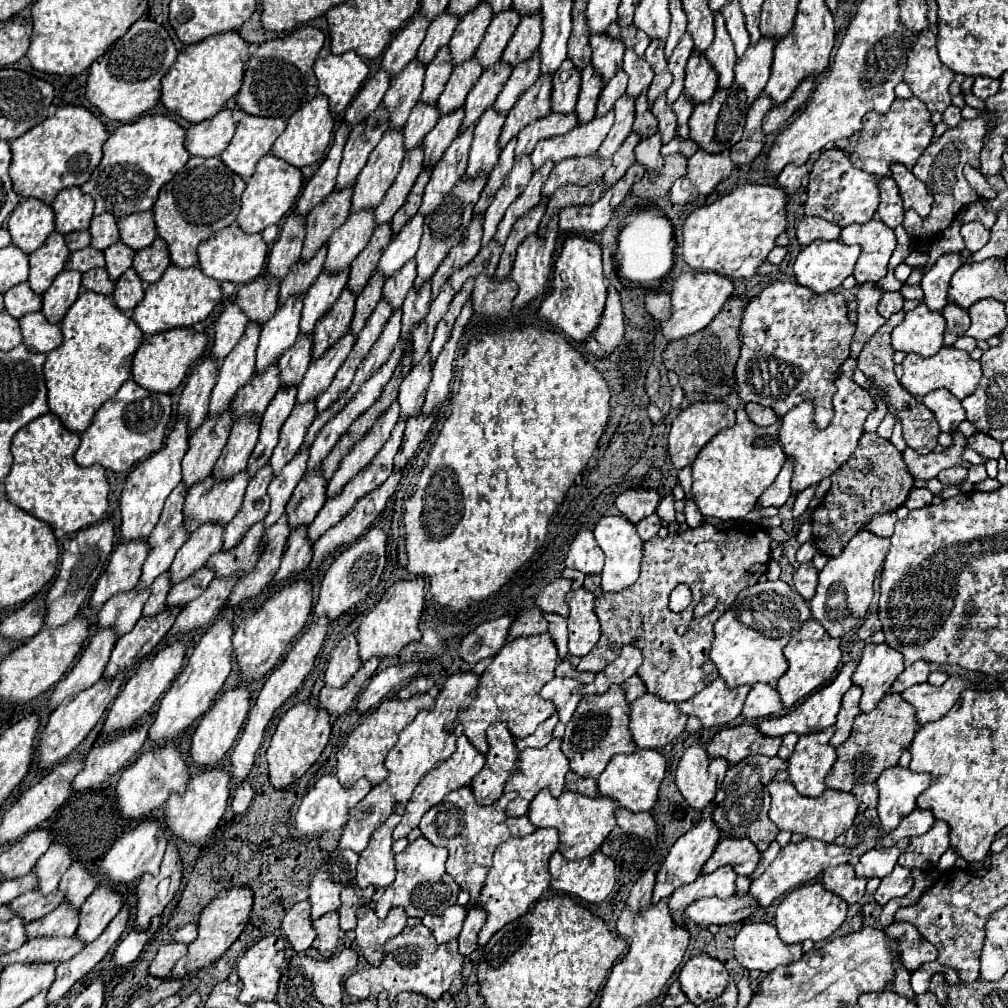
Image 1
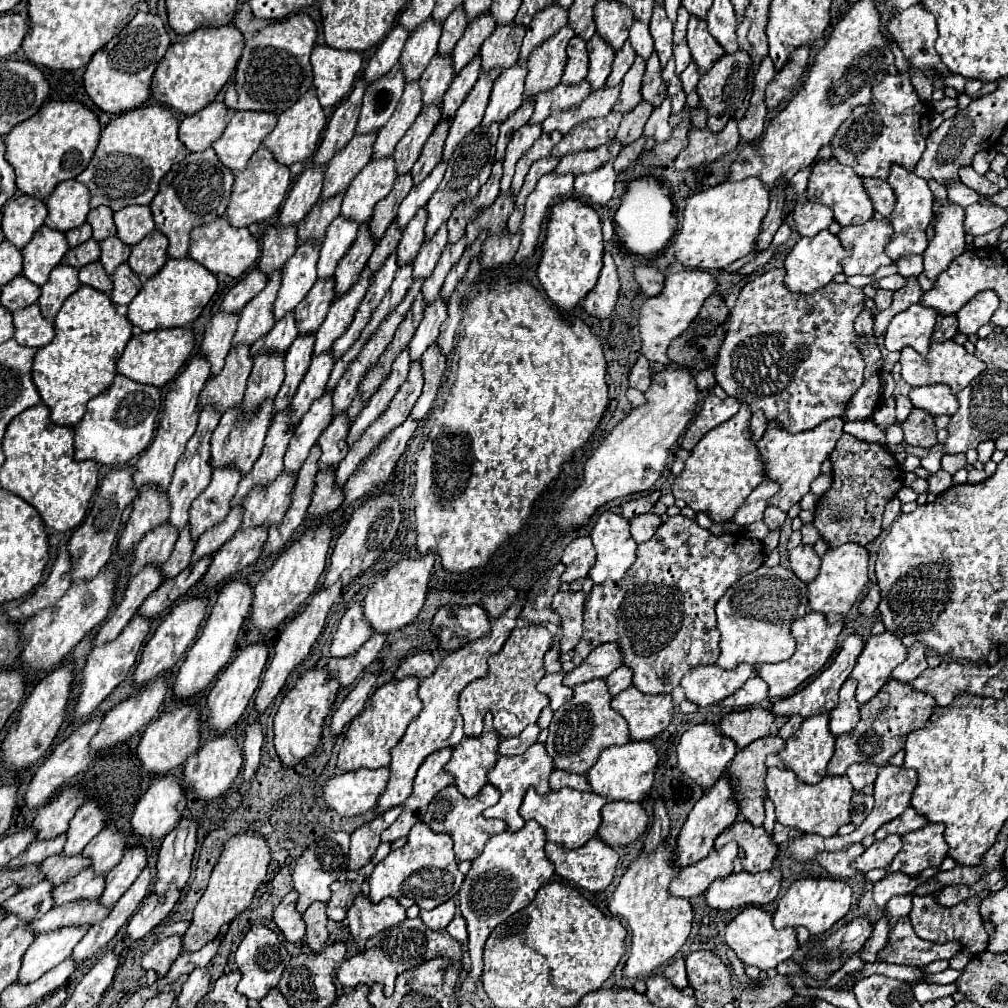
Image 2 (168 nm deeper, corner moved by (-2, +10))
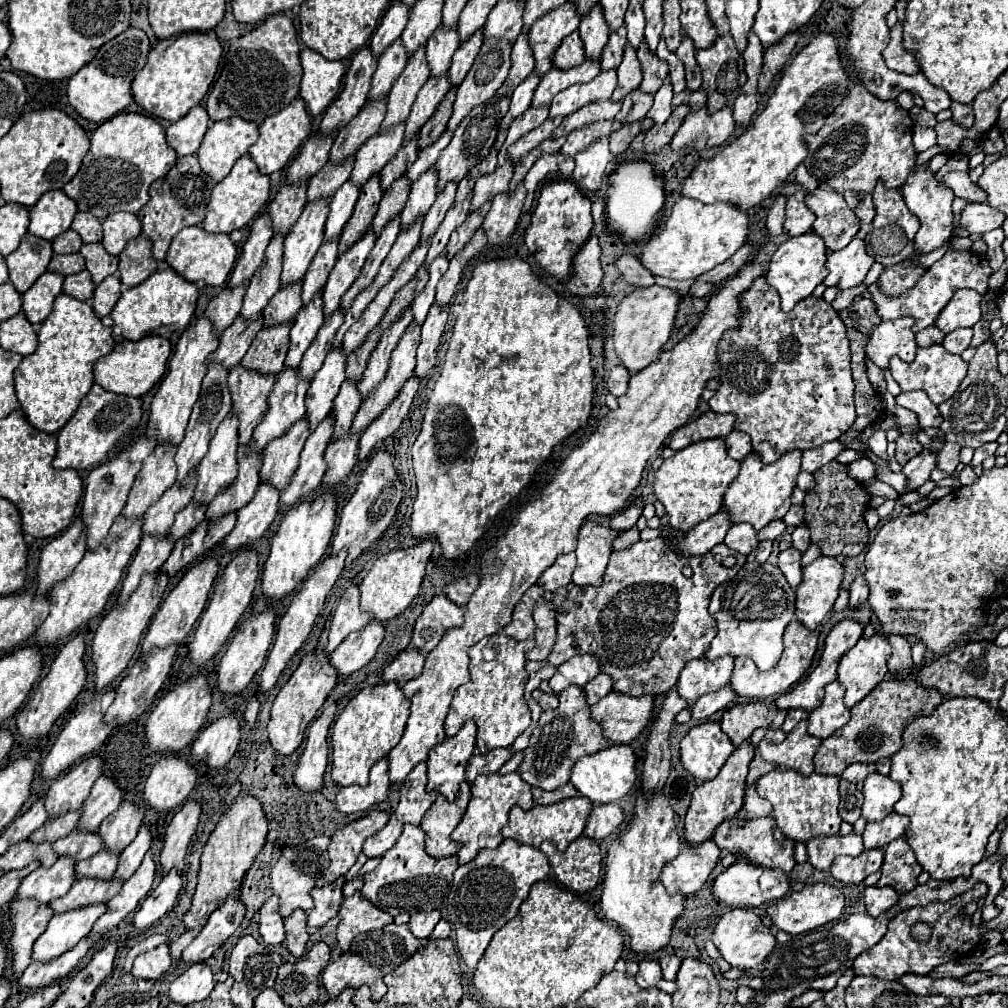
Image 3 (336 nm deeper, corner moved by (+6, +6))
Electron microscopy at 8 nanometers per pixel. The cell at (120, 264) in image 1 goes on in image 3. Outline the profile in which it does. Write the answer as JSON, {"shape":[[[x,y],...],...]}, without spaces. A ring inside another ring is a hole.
{"shape":[[[92,243],[92,245],[82,245],[80,253],[86,259],[86,269],[90,271],[90,275],[94,277],[94,283],[102,283],[104,277],[116,273],[118,269],[118,257],[108,255],[106,249],[102,247],[102,243]]]}

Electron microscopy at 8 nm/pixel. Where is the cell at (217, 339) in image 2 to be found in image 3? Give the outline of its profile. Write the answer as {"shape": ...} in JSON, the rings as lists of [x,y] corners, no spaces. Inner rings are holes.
{"shape":[[[238,287],[238,291],[222,291],[218,297],[214,297],[208,303],[204,317],[210,319],[216,337],[220,337],[220,333],[228,329],[234,323],[234,319],[240,315],[244,293],[246,293],[244,287]]]}

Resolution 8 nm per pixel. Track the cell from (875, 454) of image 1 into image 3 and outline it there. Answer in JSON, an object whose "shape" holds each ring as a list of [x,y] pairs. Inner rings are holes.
{"shape":[[[836,459],[820,467],[814,473],[816,487],[806,493],[806,525],[812,533],[812,543],[822,551],[822,555],[832,557],[856,557],[864,551],[870,539],[870,529],[866,527],[864,513],[870,507],[870,493],[862,483],[848,475],[848,465]]]}

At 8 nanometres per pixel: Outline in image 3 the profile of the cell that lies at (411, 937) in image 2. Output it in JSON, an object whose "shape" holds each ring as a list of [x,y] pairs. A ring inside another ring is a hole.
{"shape":[[[392,923],[382,929],[374,929],[370,933],[360,933],[354,939],[350,951],[344,953],[340,959],[336,959],[332,965],[328,965],[322,971],[322,983],[330,995],[340,995],[346,987],[358,989],[362,985],[368,985],[372,989],[372,999],[380,1001],[386,995],[386,985],[384,985],[382,977],[386,973],[390,973],[392,969],[396,969],[398,965],[402,965],[404,961],[408,961],[428,941],[430,939],[418,939],[416,935],[412,935],[408,923],[404,923],[404,925]]]}

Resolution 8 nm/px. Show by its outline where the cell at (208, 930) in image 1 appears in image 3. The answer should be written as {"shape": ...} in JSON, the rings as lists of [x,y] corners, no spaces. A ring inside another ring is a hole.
{"shape":[[[250,795],[238,797],[236,803],[220,817],[200,859],[202,865],[200,865],[200,875],[198,875],[198,887],[192,897],[192,907],[184,915],[184,925],[188,931],[202,931],[208,917],[228,899],[228,895],[234,889],[242,885],[248,869],[254,865],[258,853],[264,847],[266,831],[268,829],[266,829],[262,805]]]}

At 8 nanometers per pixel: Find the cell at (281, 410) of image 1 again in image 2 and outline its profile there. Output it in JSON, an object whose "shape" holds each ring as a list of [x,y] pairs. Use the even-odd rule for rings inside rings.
{"shape":[[[298,335],[290,345],[290,351],[286,351],[286,379],[274,399],[274,413],[290,405],[290,399],[294,397],[304,373],[308,371],[312,359],[310,351],[314,351],[314,335],[306,335],[306,339]]]}

